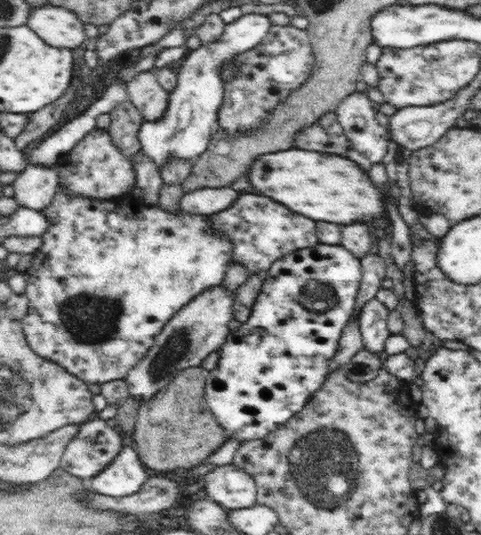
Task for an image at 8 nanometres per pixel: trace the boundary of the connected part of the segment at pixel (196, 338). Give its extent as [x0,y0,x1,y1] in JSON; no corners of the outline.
[125,284,235,400]

